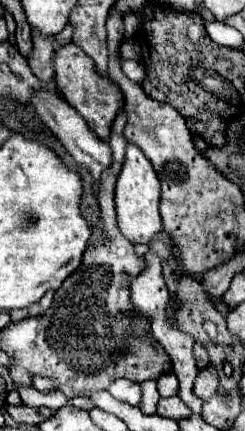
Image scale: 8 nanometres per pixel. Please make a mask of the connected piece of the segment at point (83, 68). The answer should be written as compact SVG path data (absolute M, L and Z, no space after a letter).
M72 42L60 46L54 52L52 66L54 66L56 86L58 86L58 92L62 94L62 98L86 120L88 128L100 140L106 140L110 136L110 124L112 124L116 112L122 108L122 98L124 96L122 96L118 84L114 84L112 80L98 78L98 74L94 70L94 62Z

